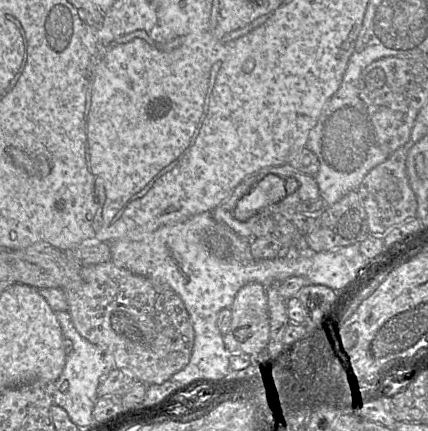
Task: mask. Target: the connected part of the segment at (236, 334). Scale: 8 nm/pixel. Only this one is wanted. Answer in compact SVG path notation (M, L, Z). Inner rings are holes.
M248 283L236 294L230 306L231 325L223 341L231 354L253 355L266 349L269 341L269 313L266 288Z

